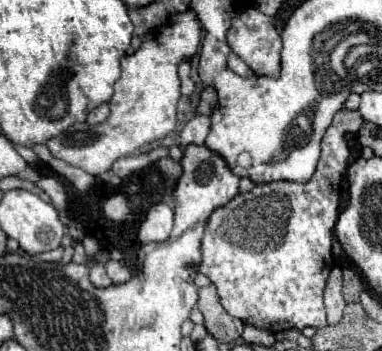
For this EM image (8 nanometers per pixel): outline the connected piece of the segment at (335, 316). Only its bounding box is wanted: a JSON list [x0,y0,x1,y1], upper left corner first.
[324,267,344,325]

